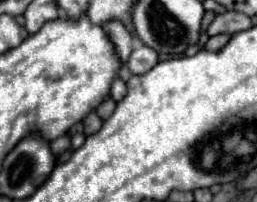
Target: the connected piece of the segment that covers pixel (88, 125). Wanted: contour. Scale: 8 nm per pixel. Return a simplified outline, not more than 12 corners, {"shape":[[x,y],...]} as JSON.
{"shape":[[90,111],[84,125],[84,135],[92,135],[100,129],[102,119],[96,111]]}

